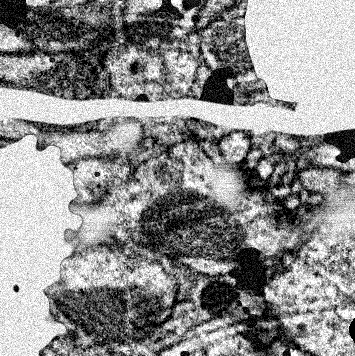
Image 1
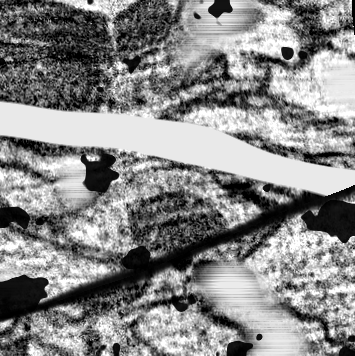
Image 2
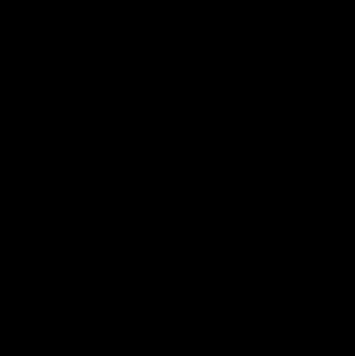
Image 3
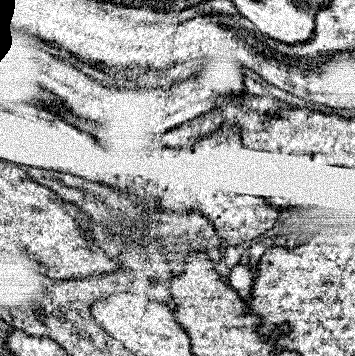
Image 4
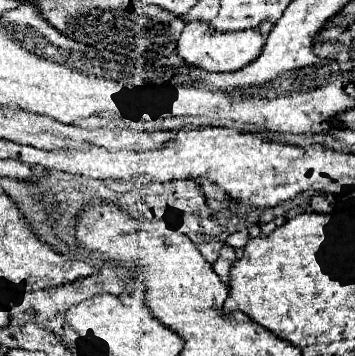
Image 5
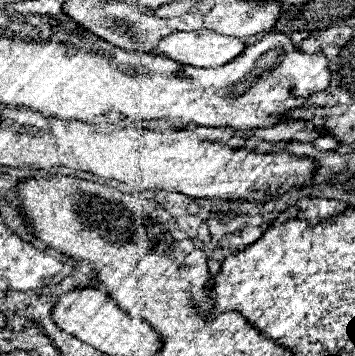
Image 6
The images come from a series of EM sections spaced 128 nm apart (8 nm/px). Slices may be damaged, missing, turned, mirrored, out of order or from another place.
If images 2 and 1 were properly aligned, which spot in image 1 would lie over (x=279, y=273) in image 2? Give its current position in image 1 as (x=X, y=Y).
(x=284, y=298)

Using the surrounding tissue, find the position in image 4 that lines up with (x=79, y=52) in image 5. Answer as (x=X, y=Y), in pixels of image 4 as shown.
(x=116, y=4)

